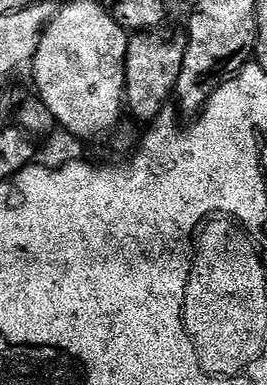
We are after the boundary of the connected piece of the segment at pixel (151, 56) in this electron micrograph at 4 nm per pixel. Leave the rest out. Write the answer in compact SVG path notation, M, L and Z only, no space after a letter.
M134 32L130 34L130 43L126 53L126 96L125 109L134 118L145 124L167 109L166 102L175 97L174 89L180 80L180 67L184 64L186 35L178 32L175 38L165 38L162 32Z

